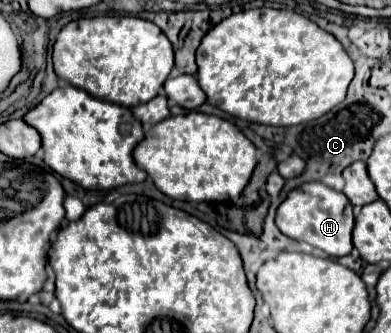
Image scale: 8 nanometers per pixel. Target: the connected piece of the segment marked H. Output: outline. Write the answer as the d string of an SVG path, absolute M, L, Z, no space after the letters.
M311 181L293 189L287 195L287 199L279 205L275 221L281 233L285 233L287 237L307 241L331 257L343 257L353 251L353 205L343 193L337 193L335 189L323 183Z

